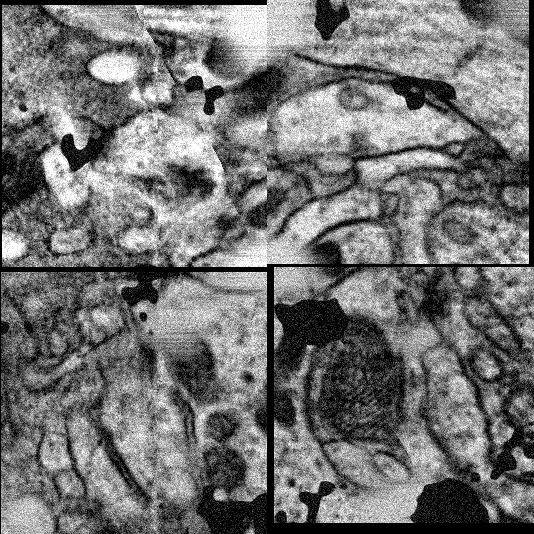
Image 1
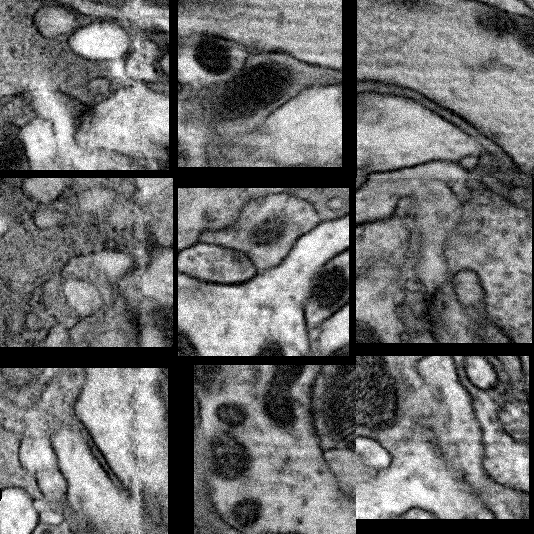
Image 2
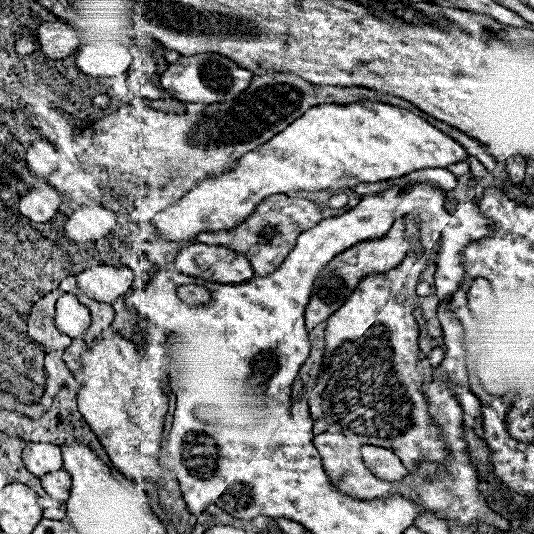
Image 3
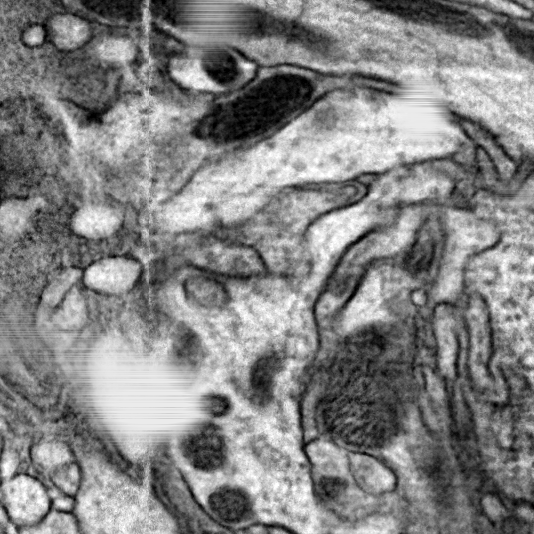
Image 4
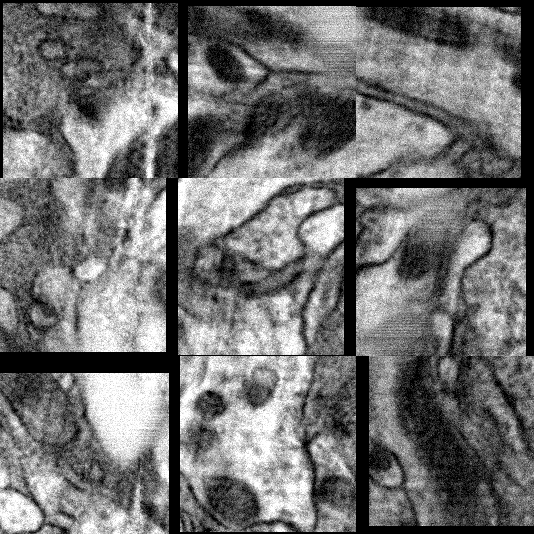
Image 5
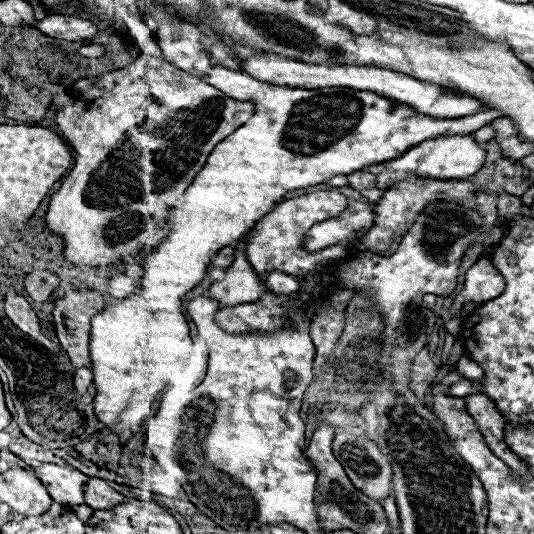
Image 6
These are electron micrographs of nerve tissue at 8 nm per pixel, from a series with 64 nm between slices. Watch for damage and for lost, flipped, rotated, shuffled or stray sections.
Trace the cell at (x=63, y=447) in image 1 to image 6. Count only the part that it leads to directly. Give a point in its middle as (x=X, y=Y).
(x=65, y=485)

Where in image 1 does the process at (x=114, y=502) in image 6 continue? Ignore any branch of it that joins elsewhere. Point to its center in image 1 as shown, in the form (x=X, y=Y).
(x=71, y=486)

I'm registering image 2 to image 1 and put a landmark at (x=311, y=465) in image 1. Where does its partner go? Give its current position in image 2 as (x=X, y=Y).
(x=313, y=473)

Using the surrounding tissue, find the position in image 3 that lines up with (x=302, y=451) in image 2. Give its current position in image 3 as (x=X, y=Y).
(x=295, y=434)

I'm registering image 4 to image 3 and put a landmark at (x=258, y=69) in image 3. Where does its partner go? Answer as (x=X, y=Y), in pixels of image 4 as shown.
(x=266, y=61)

